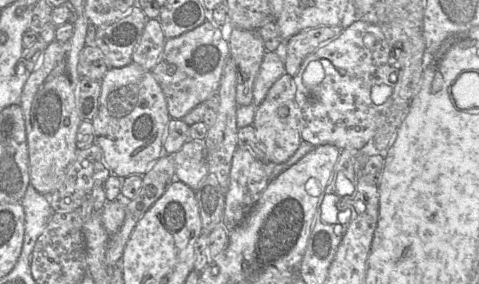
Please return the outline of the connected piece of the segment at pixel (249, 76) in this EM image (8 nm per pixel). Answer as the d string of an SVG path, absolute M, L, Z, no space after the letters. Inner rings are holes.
M234 27L228 40L230 58L235 66L236 103L253 104L253 85L266 49L257 30Z

